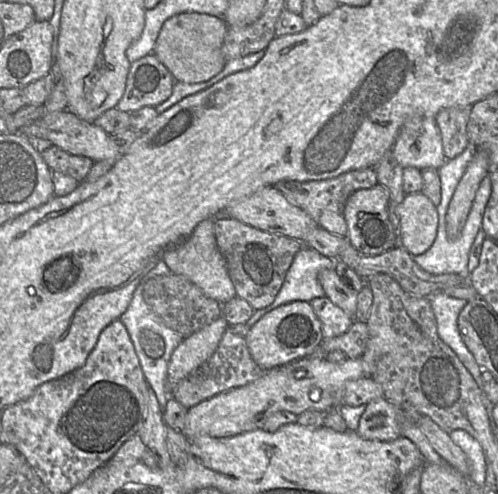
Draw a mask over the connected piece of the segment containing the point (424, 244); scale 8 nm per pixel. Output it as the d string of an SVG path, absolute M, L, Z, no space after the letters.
M421 192L406 194L396 207L399 244L412 256L427 251L438 228L437 207Z

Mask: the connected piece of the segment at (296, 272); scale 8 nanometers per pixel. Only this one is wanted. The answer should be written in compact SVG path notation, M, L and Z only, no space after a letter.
M302 246L294 256L274 301L266 308L254 310L246 325L251 328L265 314L281 305L294 301L309 303L315 298L324 297L325 292L318 274L323 269L335 268L335 262L335 259L326 257L313 248Z

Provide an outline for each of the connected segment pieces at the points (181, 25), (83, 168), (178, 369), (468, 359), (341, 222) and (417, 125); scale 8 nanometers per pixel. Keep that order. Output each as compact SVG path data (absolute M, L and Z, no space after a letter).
M197 12L179 13L164 22L153 52L175 81L185 84L206 82L219 74L227 62L222 52L227 29L223 18Z
M53 144L40 155L51 171L62 172L79 183L86 179L94 164L94 161L86 156L73 155Z
M221 316L185 337L176 347L167 369L166 392L170 398L175 387L215 352L228 328L229 324Z
M443 292L432 294L429 300L436 318L438 336L453 350L478 386L482 388L482 368L465 345L458 329L458 316L467 304L467 301L448 296Z
M374 168L351 170L337 177L325 180L295 181L281 180L273 185L291 203L305 211L317 223L334 235L346 237L347 224L344 218L344 206L347 198L356 190L371 188L378 184Z
M417 116L406 121L391 151L403 168L439 169L446 158L435 116Z

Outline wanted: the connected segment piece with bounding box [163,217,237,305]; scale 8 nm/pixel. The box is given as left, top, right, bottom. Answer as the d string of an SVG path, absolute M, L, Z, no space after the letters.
M214 217L201 221L188 240L178 248L164 253L163 261L173 274L184 276L201 289L205 295L223 305L237 295L228 273L226 260L216 244L214 221Z

